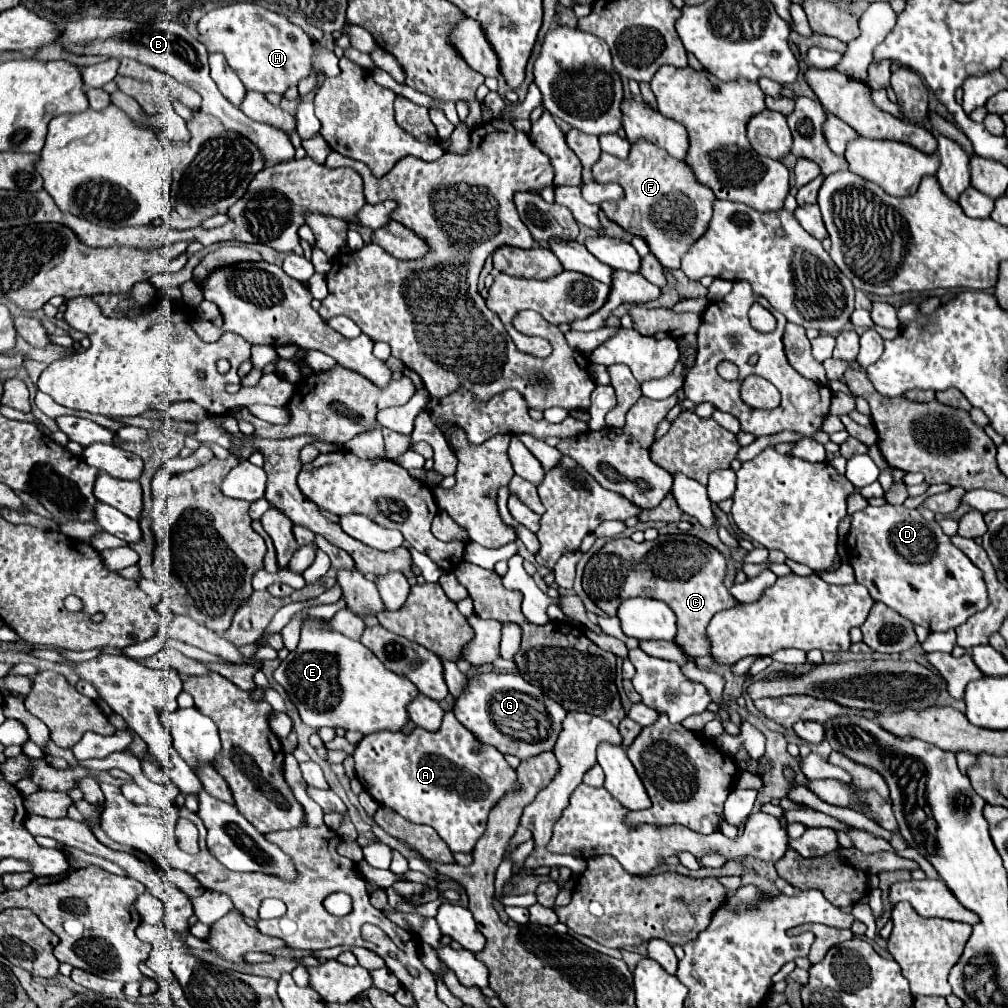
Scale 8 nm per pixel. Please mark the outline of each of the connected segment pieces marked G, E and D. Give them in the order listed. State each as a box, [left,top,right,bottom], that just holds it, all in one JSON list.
[[454,673,566,761],[274,623,420,735],[848,503,990,631]]

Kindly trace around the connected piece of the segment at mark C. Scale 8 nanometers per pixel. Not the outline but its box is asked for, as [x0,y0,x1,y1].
[582,533,736,705]

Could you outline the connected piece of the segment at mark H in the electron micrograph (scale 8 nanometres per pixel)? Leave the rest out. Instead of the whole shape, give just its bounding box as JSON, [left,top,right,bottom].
[198,3,314,93]

